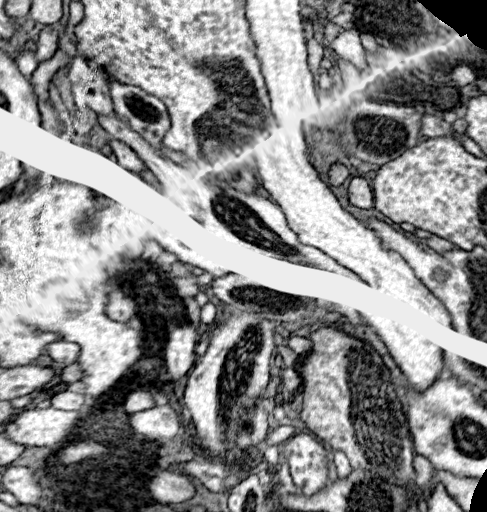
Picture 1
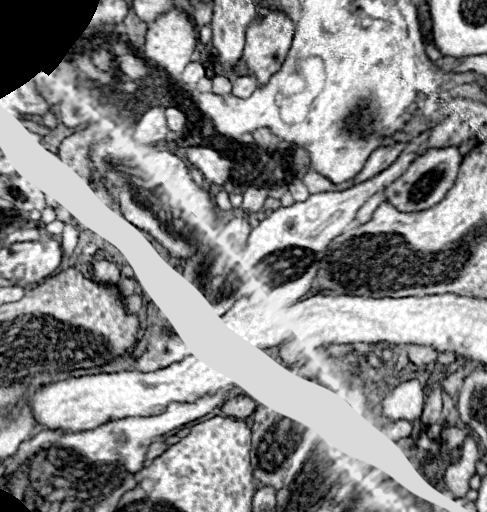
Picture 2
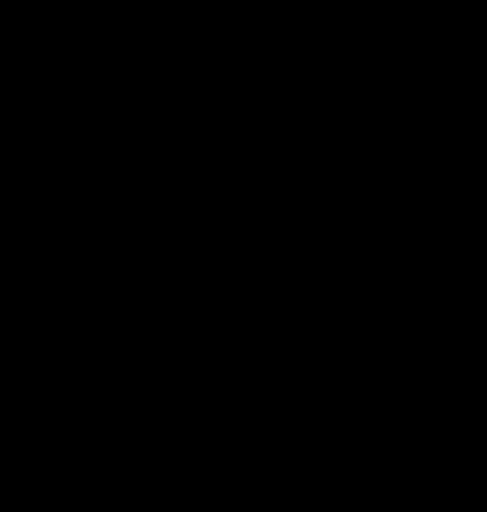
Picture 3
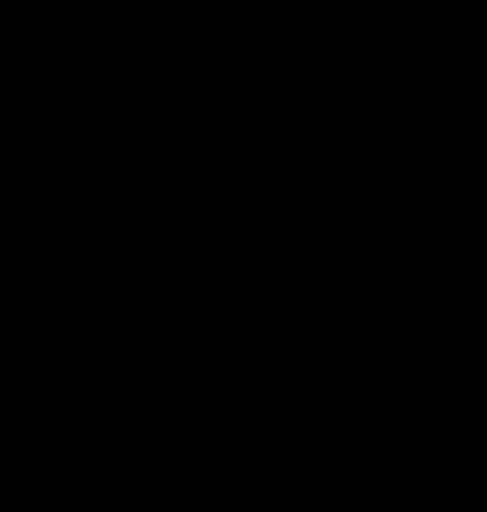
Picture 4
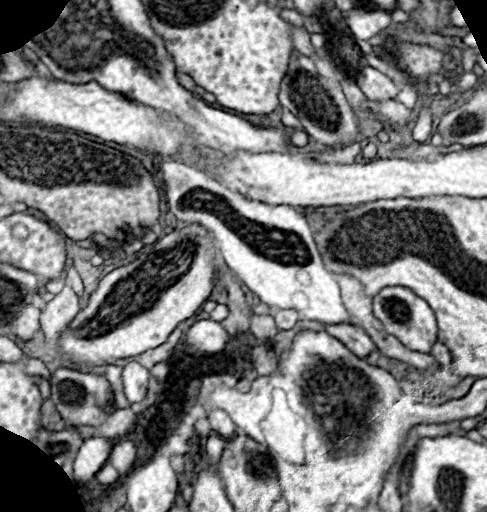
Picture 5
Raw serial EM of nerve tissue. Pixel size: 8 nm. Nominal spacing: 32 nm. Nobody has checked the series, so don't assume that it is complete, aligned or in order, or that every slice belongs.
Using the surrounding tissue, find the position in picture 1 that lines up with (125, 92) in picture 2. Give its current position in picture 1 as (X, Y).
(114, 453)

